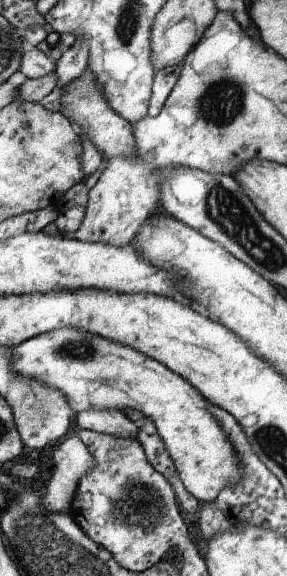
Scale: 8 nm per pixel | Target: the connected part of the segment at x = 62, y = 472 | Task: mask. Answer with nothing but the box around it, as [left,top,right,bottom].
[43,433,94,513]

